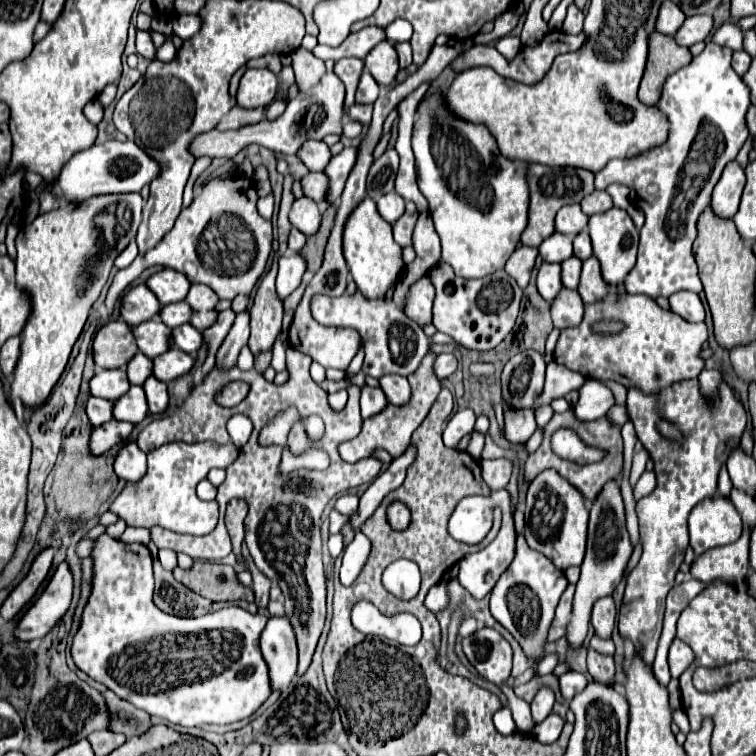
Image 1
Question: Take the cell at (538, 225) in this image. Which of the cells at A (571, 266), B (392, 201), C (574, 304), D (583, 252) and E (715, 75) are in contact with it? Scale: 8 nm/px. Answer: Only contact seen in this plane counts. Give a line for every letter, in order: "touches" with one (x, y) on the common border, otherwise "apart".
A: apart
B: apart
C: apart
D: apart
E: touches (594, 182)

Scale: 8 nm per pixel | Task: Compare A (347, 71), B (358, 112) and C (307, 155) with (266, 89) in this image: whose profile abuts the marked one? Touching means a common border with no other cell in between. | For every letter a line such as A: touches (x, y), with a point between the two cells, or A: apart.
A: apart
B: apart
C: apart

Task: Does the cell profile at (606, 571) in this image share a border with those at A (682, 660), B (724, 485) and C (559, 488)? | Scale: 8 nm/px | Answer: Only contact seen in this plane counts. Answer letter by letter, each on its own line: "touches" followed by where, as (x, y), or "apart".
A: apart
B: apart
C: touches (586, 534)

